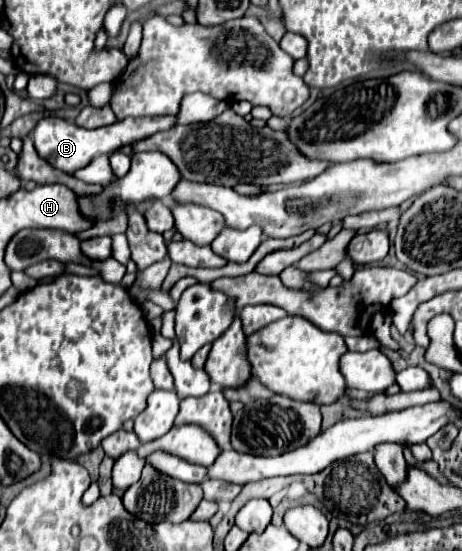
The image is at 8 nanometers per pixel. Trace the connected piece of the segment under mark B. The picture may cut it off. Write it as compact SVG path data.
M47 117L41 119L33 131L35 149L39 155L43 155L55 169L61 169L65 173L75 173L77 169L85 167L93 157L103 153L113 153L125 145L131 145L139 139L145 139L153 133L167 131L175 127L177 117L125 117L123 121L115 121L113 125L99 127L99 129L83 129L73 123L67 123L59 117Z

